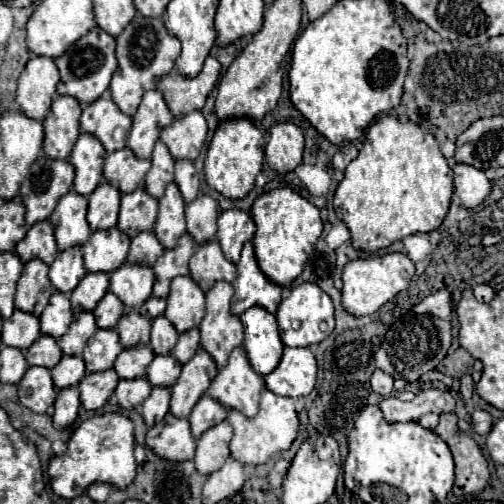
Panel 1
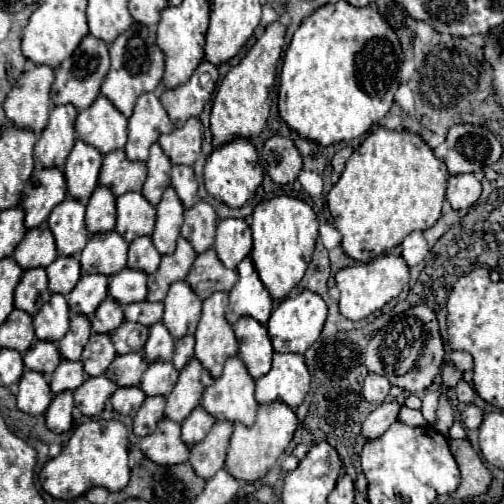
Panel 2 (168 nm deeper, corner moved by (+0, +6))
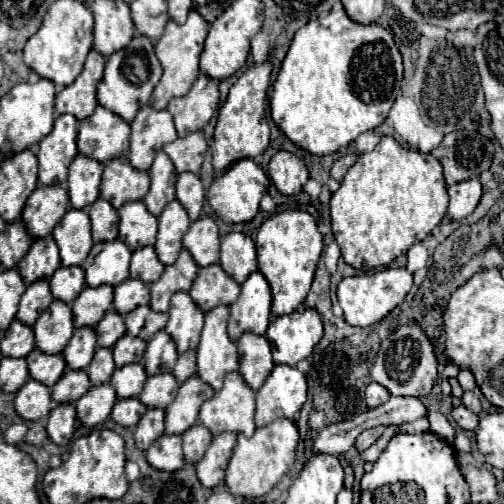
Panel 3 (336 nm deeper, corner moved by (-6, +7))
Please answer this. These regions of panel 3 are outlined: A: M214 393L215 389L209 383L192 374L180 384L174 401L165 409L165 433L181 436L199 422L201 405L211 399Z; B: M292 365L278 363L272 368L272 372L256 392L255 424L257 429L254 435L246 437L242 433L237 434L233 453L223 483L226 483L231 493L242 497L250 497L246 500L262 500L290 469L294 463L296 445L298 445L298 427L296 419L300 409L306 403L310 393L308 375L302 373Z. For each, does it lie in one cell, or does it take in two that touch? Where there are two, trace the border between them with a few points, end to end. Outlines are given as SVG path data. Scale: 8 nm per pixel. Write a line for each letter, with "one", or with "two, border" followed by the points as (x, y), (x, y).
A: one
B: two, border (295, 420), (282, 416), (257, 427)

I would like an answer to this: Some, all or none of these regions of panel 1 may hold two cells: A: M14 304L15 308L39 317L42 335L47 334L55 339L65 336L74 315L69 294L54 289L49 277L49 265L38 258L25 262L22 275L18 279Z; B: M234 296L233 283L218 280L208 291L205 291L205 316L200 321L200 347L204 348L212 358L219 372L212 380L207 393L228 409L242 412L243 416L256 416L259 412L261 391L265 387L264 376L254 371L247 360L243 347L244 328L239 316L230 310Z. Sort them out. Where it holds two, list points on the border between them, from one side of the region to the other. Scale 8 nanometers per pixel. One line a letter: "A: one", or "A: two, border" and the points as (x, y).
A: two, border (55, 290), (49, 296), (47, 304), (39, 314), (39, 317)
B: two, border (242, 346), (237, 346), (229, 354), (226, 362), (220, 369)

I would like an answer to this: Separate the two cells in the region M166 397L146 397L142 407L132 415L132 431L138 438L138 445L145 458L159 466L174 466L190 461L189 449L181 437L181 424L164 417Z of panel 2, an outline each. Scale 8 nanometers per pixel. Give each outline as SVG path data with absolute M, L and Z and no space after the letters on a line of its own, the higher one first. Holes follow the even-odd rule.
M152 396L146 397L142 407L132 415L132 431L138 440L147 434L152 434L158 422L163 420L166 397Z
M163 417L152 434L138 440L145 458L159 466L174 466L190 461L189 449L181 437L181 424Z

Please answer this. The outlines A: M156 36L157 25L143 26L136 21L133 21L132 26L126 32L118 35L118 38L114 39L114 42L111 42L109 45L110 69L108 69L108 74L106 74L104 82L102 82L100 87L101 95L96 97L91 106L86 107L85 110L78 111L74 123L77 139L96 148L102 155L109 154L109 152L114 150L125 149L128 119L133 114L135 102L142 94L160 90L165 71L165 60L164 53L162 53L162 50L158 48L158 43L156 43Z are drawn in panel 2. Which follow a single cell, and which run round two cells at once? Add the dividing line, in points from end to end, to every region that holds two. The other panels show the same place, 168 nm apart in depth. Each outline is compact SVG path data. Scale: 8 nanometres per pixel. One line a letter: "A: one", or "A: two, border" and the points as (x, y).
A: two, border (101, 95), (114, 106), (127, 119)

